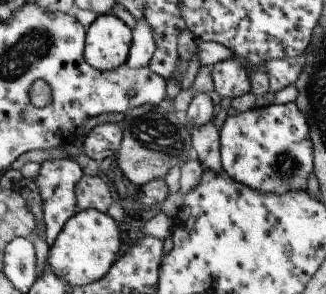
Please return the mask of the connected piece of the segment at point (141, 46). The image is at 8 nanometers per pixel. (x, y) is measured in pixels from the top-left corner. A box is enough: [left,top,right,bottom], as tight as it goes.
[125,20,156,69]

